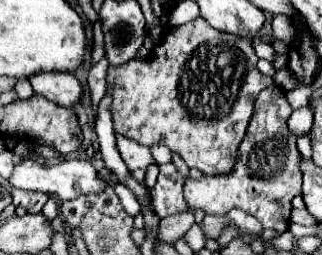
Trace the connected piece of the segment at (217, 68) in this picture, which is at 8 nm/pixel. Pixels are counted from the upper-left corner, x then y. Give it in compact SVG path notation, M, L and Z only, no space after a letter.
M201 17L185 25L165 27L163 41L159 39L149 59L143 63L129 61L119 67L109 67L107 83L115 87L111 105L115 131L147 147L163 143L171 151L177 151L189 167L195 167L207 175L229 173L237 157L237 147L243 141L251 121L255 97L273 83L271 77L257 71L257 61L259 57L253 49L253 37L219 33Z

